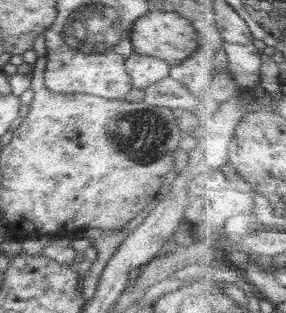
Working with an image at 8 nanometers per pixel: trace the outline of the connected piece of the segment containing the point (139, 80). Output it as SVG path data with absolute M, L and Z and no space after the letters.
M132 52L125 61L125 70L132 78L133 87L146 89L149 85L169 76L170 66L167 61L157 57L140 55Z

